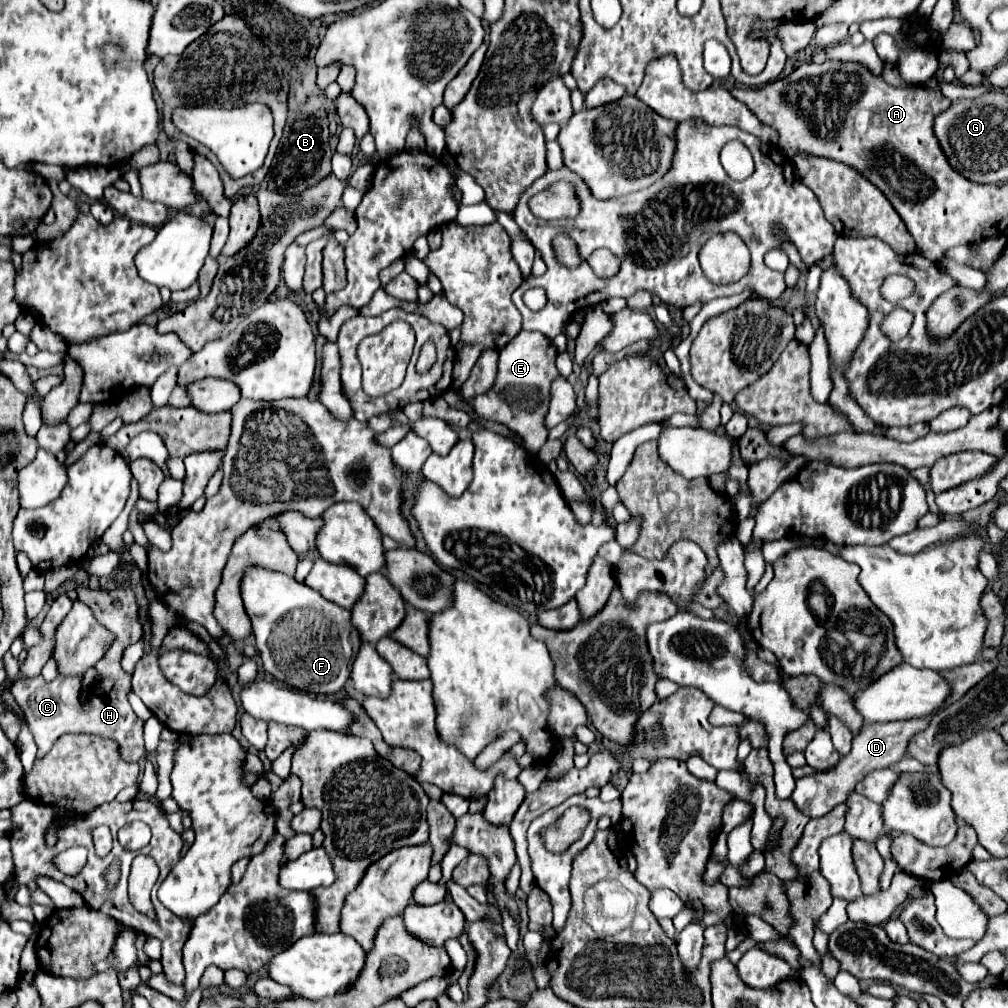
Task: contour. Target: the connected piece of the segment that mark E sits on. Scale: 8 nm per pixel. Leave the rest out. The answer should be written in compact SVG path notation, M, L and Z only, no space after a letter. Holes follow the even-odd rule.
M520 332L508 342L498 360L498 378L490 392L476 396L476 416L508 426L518 432L523 439L523 447L530 454L538 454L540 446L548 438L548 428L544 428L544 416L548 412L550 384L560 376L556 368L556 348L540 332ZM514 394L514 402L512 402Z

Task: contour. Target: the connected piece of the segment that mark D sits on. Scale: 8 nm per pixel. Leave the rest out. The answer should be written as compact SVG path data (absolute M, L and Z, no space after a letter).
M930 718L920 720L902 720L902 722L888 722L888 724L866 724L862 732L852 742L852 752L844 756L832 772L816 772L816 776L804 776L796 780L796 790L792 794L794 804L808 814L810 818L820 818L828 814L834 806L846 800L848 792L854 792L856 784L868 776L868 772L888 768L890 764L900 762L906 756L906 746L914 732L924 730Z

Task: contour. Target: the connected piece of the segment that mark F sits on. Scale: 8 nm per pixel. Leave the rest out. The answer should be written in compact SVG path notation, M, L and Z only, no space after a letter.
M248 568L242 580L244 608L252 620L256 648L264 670L286 686L314 692L336 694L350 678L352 660L360 650L360 632L352 628L350 610L324 600L320 592L296 582L280 572Z

